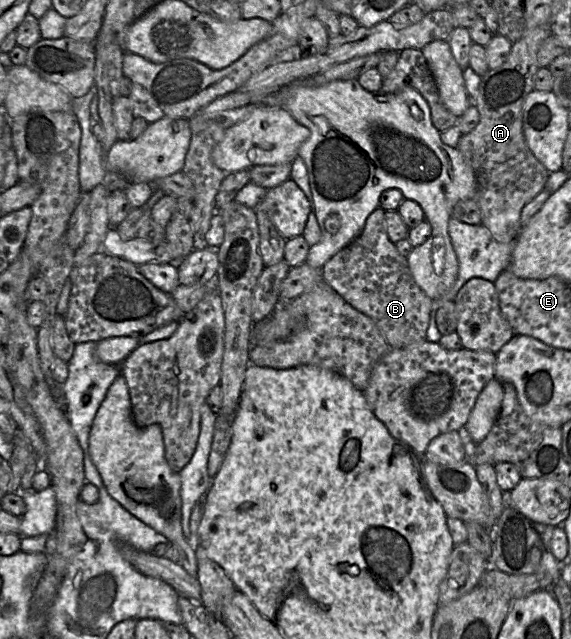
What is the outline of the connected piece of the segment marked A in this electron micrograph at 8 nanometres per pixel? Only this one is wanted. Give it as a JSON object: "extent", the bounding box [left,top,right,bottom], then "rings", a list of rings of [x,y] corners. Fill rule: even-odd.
{"extent":[457,23,552,243],"rings":[[[551,23],[532,30],[513,44],[507,60],[498,68],[482,76],[475,105],[480,114],[479,124],[470,133],[463,135],[457,149],[471,166],[477,183],[475,201],[481,208],[482,224],[500,243],[515,241],[521,231],[521,212],[545,188],[550,172],[535,157],[528,147],[523,132],[523,106],[526,97],[535,89],[535,78],[540,66],[537,53],[545,39],[552,35]]]}

